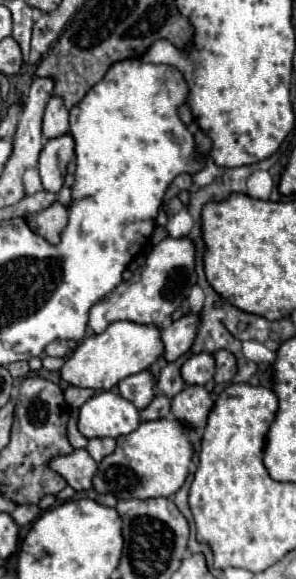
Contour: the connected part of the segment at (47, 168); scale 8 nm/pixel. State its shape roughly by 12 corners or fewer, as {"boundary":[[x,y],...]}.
{"boundary":[[73,136],[51,138],[39,156],[43,188],[57,194]]}

